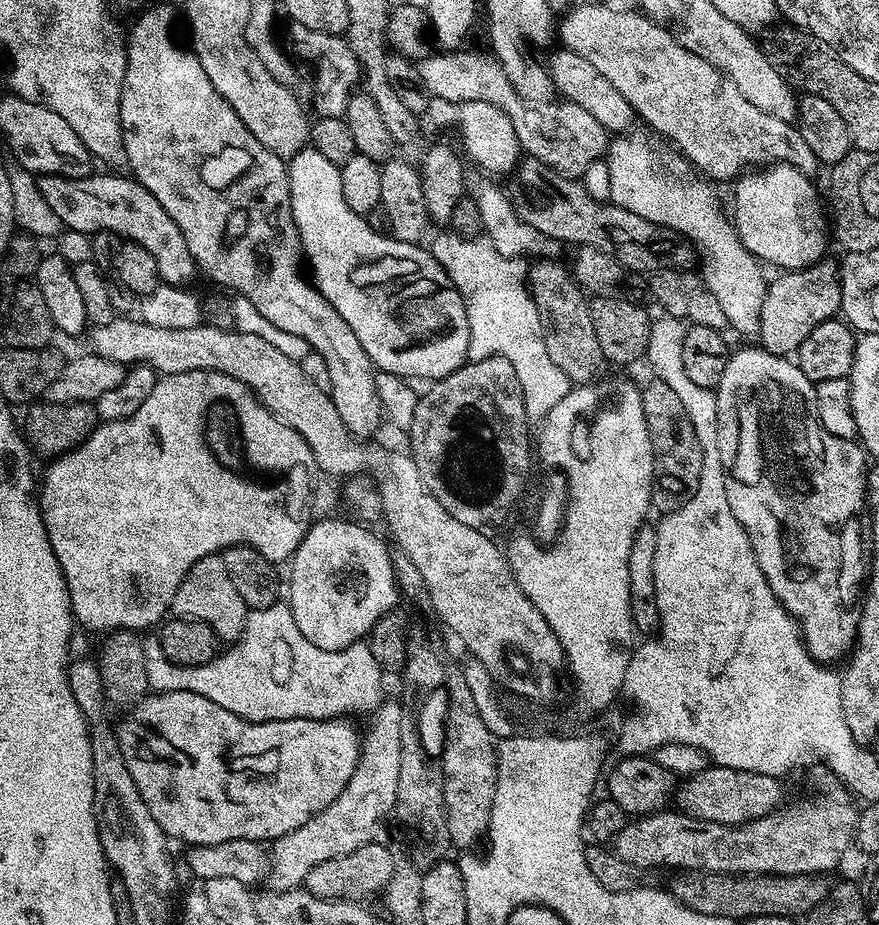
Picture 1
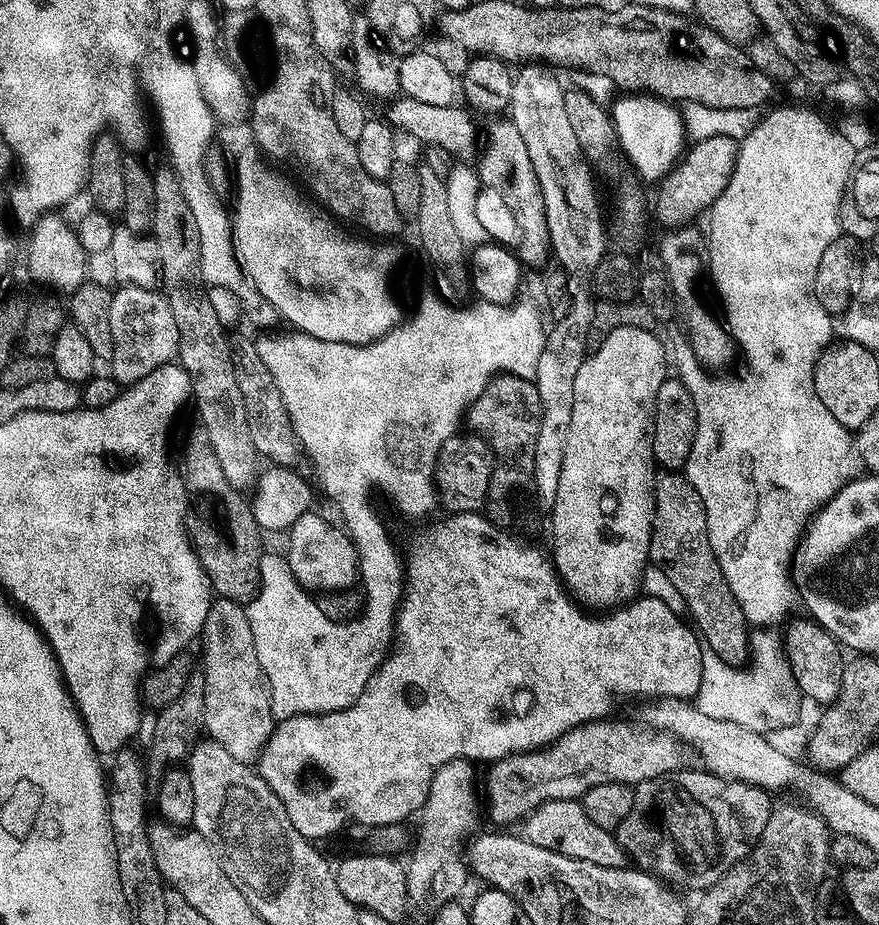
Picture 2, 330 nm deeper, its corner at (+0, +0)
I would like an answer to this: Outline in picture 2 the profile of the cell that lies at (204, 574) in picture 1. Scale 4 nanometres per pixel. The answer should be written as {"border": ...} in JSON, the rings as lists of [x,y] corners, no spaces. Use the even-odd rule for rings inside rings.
{"border":[[[223,598],[213,599],[210,610],[206,614],[206,622],[204,623],[204,631],[202,633],[202,641],[204,640],[204,669],[202,675],[204,677],[204,701],[206,702],[206,710],[204,711],[203,731],[207,733],[211,739],[219,742],[227,752],[234,758],[238,758],[238,762],[243,764],[255,765],[257,761],[264,755],[264,748],[268,745],[268,739],[274,727],[274,717],[272,714],[272,696],[268,692],[268,681],[264,679],[260,671],[260,663],[258,662],[258,650],[254,650],[254,634],[250,634],[250,622],[245,605],[239,600],[226,600]]]}

